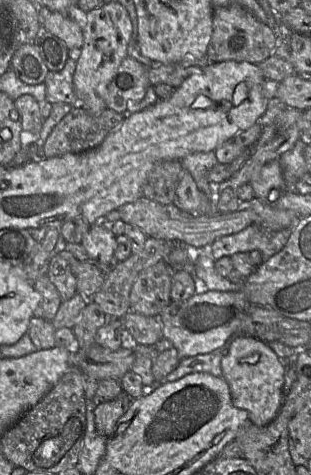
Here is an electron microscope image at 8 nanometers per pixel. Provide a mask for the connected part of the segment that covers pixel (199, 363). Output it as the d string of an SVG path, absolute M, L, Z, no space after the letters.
M236 336L231 337L222 347L210 353L198 354L181 359L178 366L166 376L165 381L173 382L187 374L195 372L206 372L213 376L221 377L221 361L234 337Z

